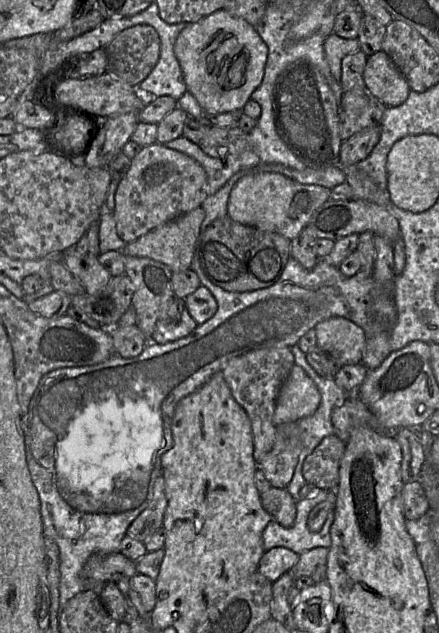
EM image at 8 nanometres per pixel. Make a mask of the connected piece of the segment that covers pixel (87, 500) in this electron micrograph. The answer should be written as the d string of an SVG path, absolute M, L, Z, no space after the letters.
M290 257L281 277L270 287L254 291L230 292L217 284L213 285L208 283L206 288L215 297L218 303L218 309L212 318L204 324L198 325L186 338L163 345L149 342L139 356L131 359L124 359L119 355L112 355L108 360L96 365L66 367L51 371L41 378L37 389L31 398L29 411L27 414L23 415L23 421L26 425L25 446L30 446L30 455L33 455L38 462L38 464L28 462L28 468L32 482L39 495L44 537L49 536L52 538L59 548L60 612L68 601L78 593L92 590L99 595L105 582L90 582L90 580L86 579L82 573L84 564L94 554L113 554L120 552L121 542L125 535L127 535L128 527L150 503L153 496L155 481L162 475L161 460L164 454L173 446L171 424L179 401L199 389L214 374L221 372L232 358L243 355L249 351L264 348L290 348L296 345L298 340L310 329L313 329L318 323L327 319L333 317L346 318L361 327L367 335L371 291L374 288L374 280L372 274L362 273L361 271L351 277L347 277L340 272L338 267L329 264L324 259L320 259L314 268L306 269L296 259Z

